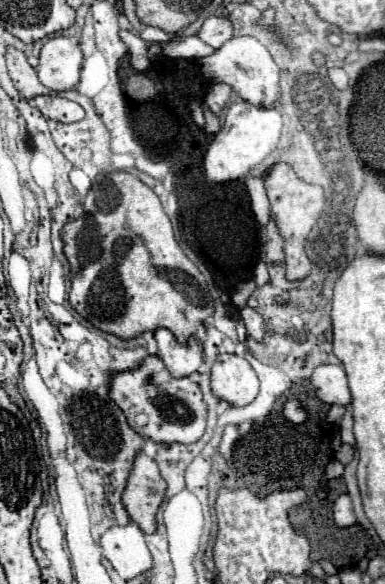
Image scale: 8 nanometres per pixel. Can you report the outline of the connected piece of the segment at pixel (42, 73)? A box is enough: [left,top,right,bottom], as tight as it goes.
[36,35,82,91]

